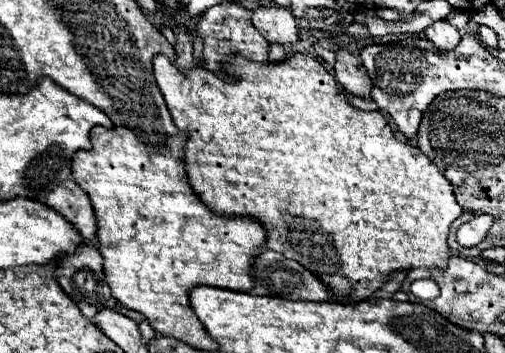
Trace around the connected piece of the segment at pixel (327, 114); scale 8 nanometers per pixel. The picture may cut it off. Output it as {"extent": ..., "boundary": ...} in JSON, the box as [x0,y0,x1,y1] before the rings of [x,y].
{"extent":[153,53,463,301],"boundary":[[[293,53],[289,59],[277,61],[277,63],[253,63],[245,59],[243,55],[231,55],[221,63],[221,69],[229,77],[217,77],[213,71],[205,67],[203,61],[197,61],[187,71],[177,71],[177,67],[165,57],[155,55],[153,57],[153,77],[165,97],[165,103],[169,107],[169,113],[173,117],[173,123],[181,133],[187,133],[187,175],[193,183],[193,189],[197,189],[199,199],[207,203],[213,211],[219,211],[221,215],[251,215],[257,217],[265,229],[267,229],[267,245],[273,251],[283,253],[285,257],[299,261],[305,269],[317,273],[321,281],[329,285],[329,289],[341,297],[337,301],[361,301],[367,299],[379,285],[385,281],[385,277],[399,269],[415,269],[415,267],[445,267],[449,259],[449,247],[447,247],[447,235],[449,225],[463,213],[461,205],[455,201],[453,187],[449,179],[437,169],[433,161],[429,161],[427,155],[419,151],[419,147],[411,147],[407,143],[401,143],[395,139],[391,127],[387,125],[385,117],[379,111],[363,111],[353,107],[347,101],[347,95],[339,91],[337,79],[313,57],[305,53]]]}

